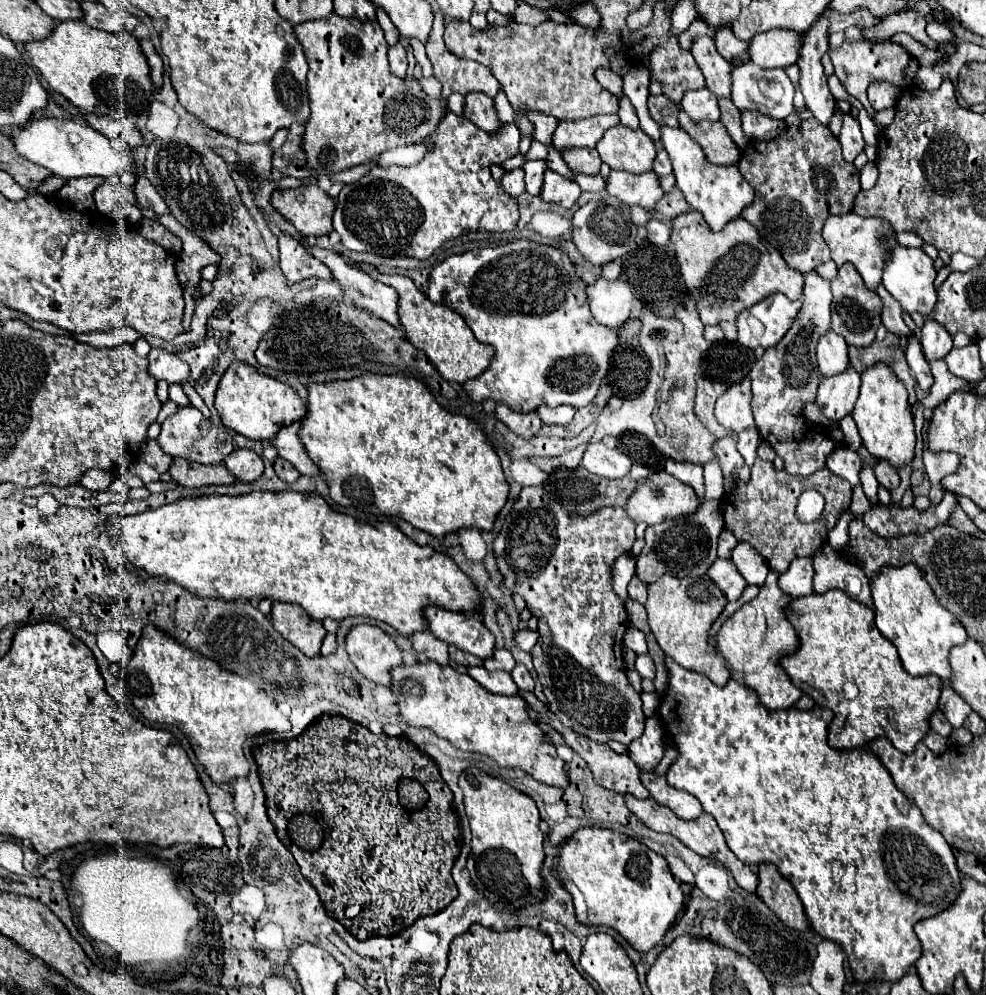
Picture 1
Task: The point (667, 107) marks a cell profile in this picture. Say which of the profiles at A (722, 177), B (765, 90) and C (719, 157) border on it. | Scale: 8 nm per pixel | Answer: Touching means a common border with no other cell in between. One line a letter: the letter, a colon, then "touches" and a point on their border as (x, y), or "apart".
A: touches (668, 125)
B: apart
C: touches (678, 119)

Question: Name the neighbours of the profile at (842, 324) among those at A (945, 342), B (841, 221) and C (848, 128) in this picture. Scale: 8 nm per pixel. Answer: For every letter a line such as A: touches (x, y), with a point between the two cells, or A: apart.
A: apart
B: touches (859, 274)
C: apart

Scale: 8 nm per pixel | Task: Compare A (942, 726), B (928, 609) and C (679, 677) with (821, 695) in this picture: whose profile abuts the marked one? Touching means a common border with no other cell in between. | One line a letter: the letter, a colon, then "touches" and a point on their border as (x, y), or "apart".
A: touches (931, 716)
B: touches (899, 656)
C: touches (828, 729)

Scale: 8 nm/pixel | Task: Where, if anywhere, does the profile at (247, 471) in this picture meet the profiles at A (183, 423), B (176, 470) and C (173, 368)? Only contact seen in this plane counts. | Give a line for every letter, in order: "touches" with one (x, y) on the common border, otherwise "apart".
A: touches (227, 454)
B: touches (229, 470)
C: apart

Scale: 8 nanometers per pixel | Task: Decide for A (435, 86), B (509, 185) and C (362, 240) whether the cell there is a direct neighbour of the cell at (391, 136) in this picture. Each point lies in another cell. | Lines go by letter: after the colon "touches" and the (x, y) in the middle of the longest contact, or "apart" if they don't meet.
A: touches (425, 91)
B: apart
C: touches (437, 124)

